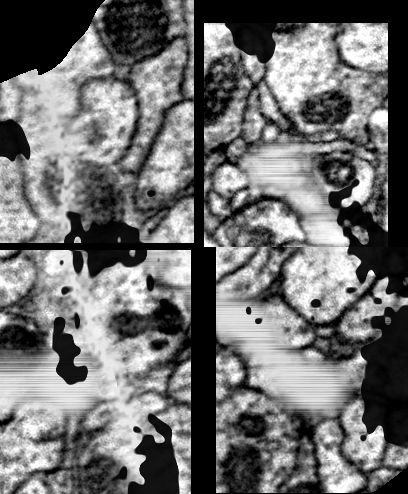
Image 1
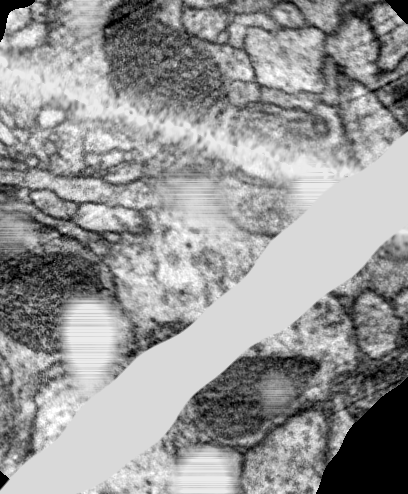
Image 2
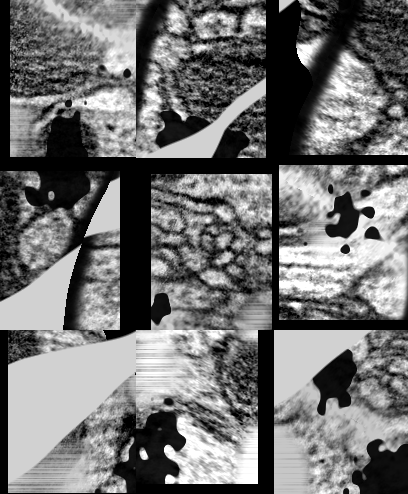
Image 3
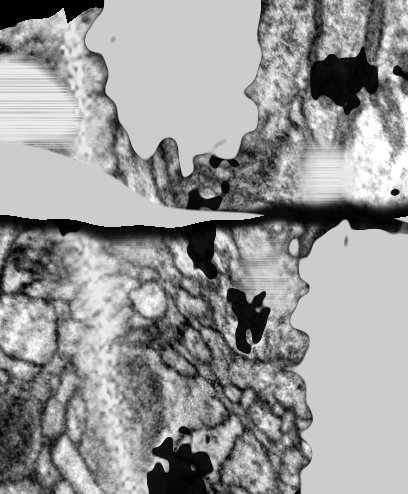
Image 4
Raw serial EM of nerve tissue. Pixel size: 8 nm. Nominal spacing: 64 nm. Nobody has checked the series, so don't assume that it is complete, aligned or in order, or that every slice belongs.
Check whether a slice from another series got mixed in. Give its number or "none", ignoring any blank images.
1

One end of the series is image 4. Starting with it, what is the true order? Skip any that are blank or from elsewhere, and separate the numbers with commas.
4, 3, 2

